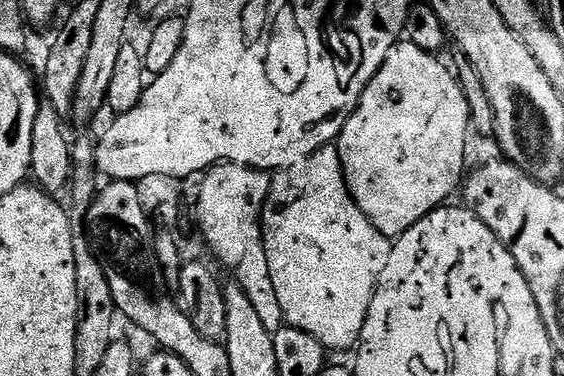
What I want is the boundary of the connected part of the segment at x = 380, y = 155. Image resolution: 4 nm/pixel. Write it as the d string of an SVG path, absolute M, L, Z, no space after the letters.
M401 41L394 44L384 64L374 73L374 77L366 85L366 89L362 93L354 113L346 121L340 138L334 144L338 149L338 157L340 158L342 173L344 174L350 197L358 205L358 209L362 209L362 213L366 213L366 217L372 222L374 229L378 229L378 233L382 233L387 239L393 241L399 239L402 233L406 233L414 225L418 225L418 221L422 221L422 217L426 217L438 207L445 206L451 200L448 198L451 197L452 190L455 187L457 190L461 186L466 174L464 158L468 155L468 133L470 134L467 99L453 68L447 62L446 64L439 63L436 58L437 56L433 52L422 49L410 42Z

